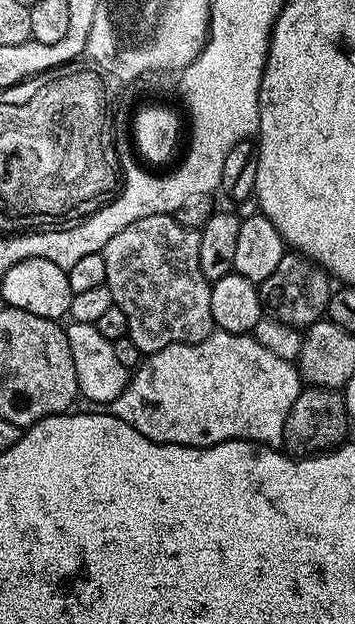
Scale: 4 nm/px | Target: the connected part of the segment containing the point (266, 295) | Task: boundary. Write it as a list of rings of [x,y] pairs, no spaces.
[[[286,251],[283,259],[279,259],[279,267],[275,267],[275,271],[271,271],[271,275],[267,275],[267,279],[263,279],[259,283],[261,308],[264,316],[273,318],[274,321],[278,321],[281,324],[291,325],[298,331],[304,330],[326,316],[331,296],[329,284],[331,284],[331,278],[321,266],[316,265],[314,261],[301,256],[296,251]]]

